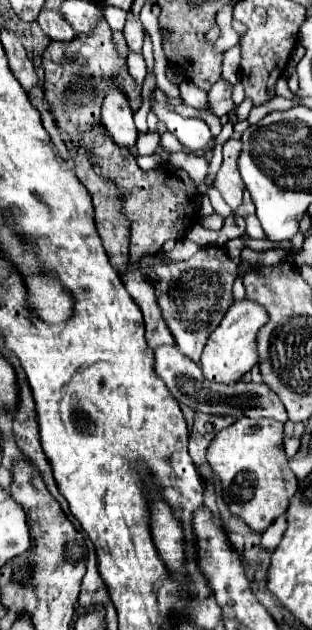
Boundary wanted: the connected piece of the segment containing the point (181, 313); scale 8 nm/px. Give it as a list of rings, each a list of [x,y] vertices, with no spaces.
[[[210,245],[200,247],[190,259],[176,263],[170,263],[160,255],[148,255],[140,261],[140,267],[146,267],[156,285],[158,305],[174,335],[176,347],[194,363],[200,363],[200,353],[208,335],[220,325],[224,313],[232,305],[232,283],[236,279],[238,265],[228,257],[224,247]]]

